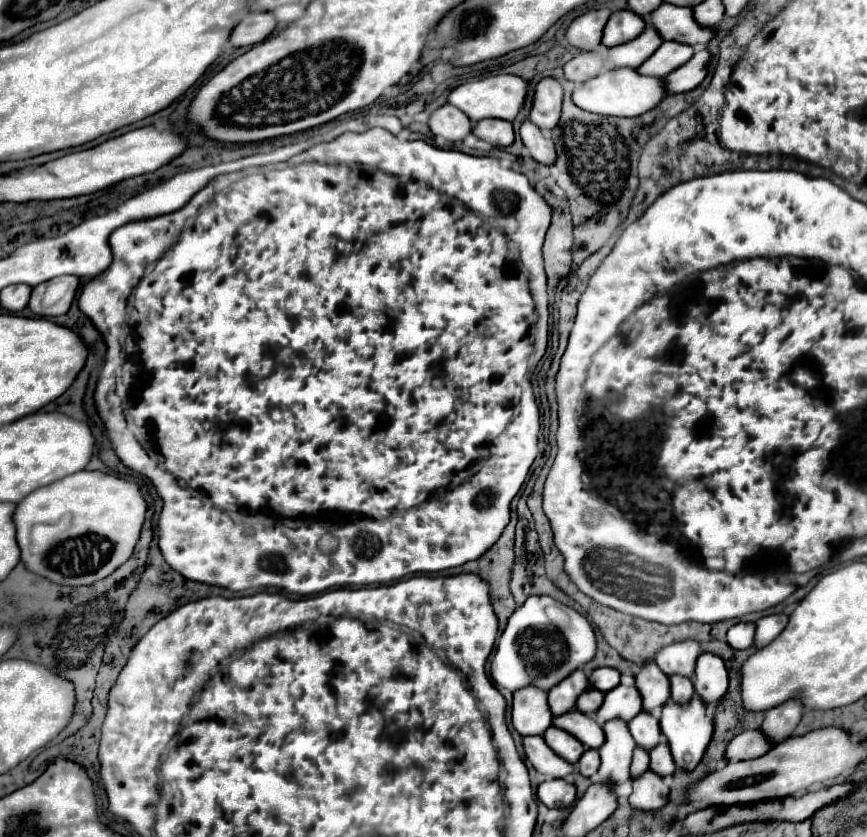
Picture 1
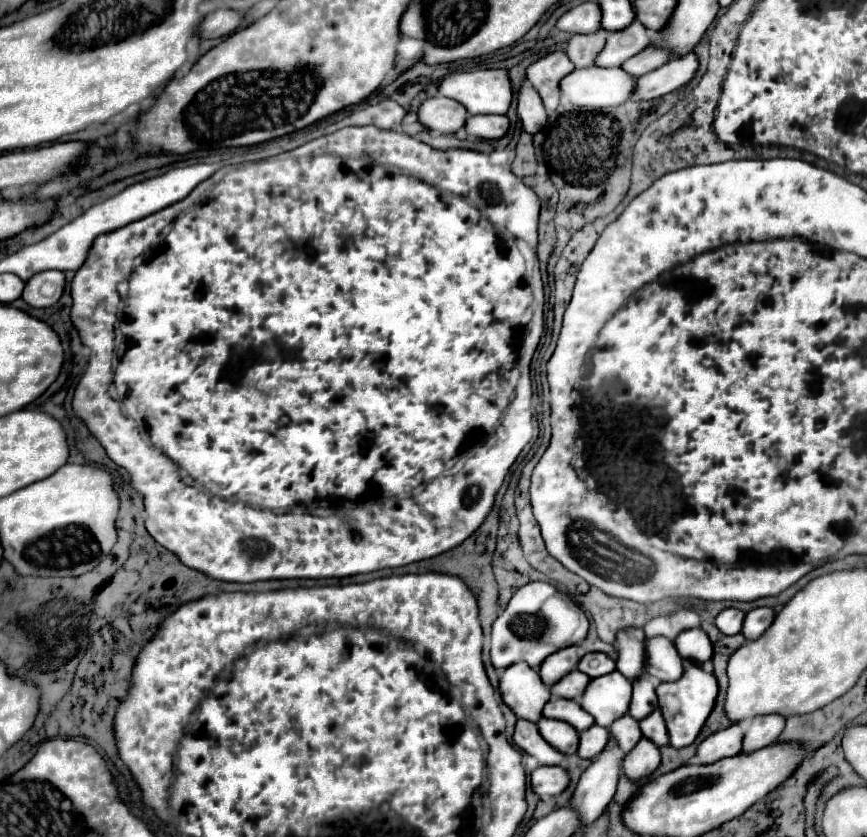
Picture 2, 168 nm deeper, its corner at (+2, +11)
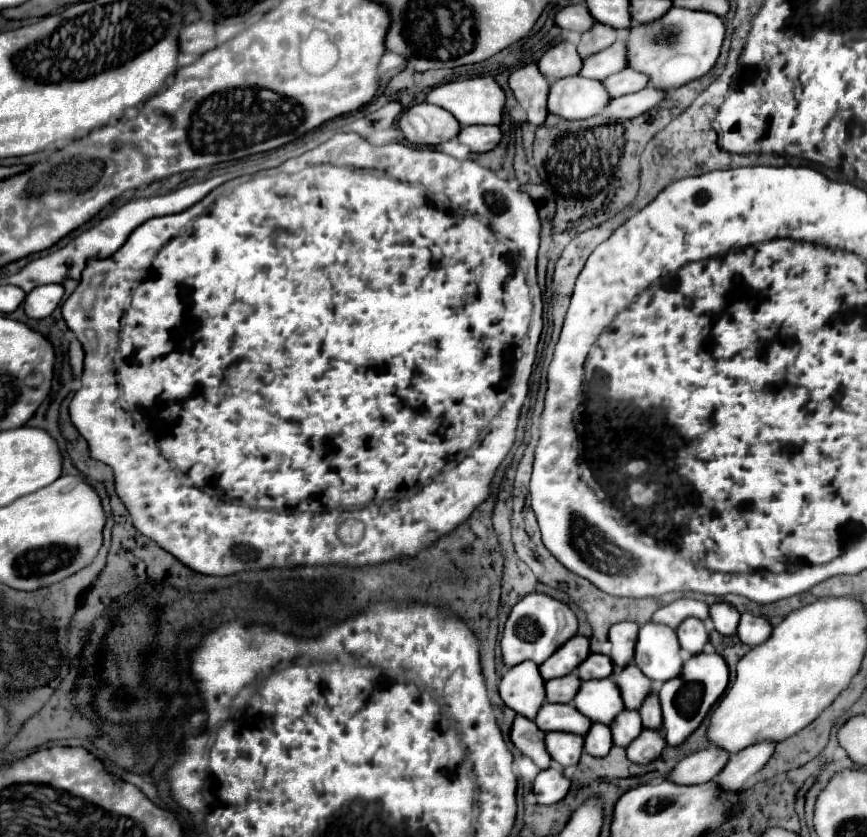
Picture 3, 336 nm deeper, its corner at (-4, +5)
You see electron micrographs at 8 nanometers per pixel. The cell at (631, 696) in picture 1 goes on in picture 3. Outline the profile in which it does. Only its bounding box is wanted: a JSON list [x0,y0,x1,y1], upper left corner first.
[573,677,625,725]

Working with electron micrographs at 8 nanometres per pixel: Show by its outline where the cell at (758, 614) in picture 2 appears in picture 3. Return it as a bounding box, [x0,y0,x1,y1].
[737,613,773,647]

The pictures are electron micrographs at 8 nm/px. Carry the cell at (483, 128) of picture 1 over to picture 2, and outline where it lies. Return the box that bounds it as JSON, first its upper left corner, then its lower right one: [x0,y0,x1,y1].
[465,115,509,141]

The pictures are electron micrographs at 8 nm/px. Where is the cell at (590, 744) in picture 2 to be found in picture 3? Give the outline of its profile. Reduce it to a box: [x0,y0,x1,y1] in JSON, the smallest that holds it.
[585,723,613,757]

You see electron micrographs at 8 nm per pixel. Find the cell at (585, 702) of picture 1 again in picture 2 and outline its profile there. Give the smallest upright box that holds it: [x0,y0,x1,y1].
[549,669,591,699]

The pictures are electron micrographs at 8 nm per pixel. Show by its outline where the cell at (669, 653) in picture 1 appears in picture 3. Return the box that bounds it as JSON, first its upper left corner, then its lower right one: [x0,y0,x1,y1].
[653,599,709,629]

